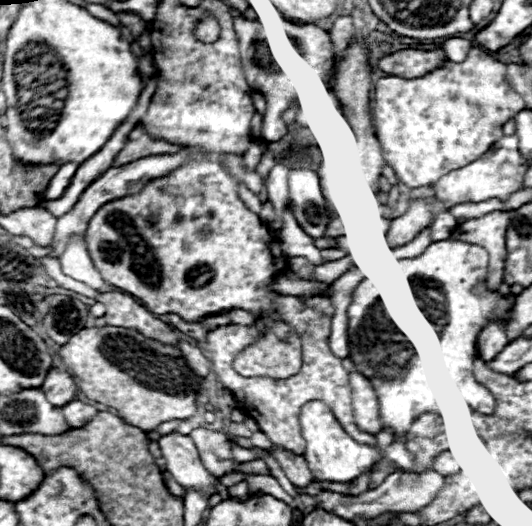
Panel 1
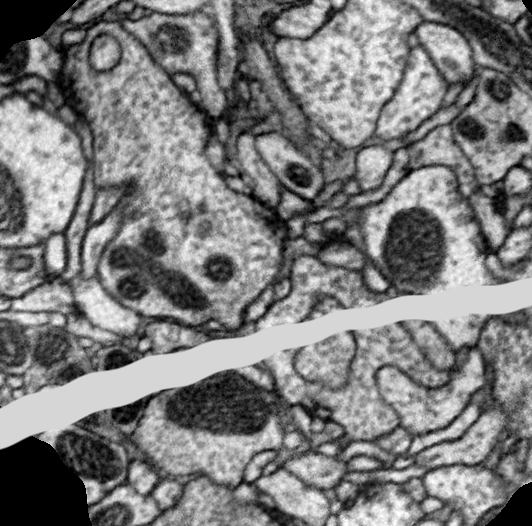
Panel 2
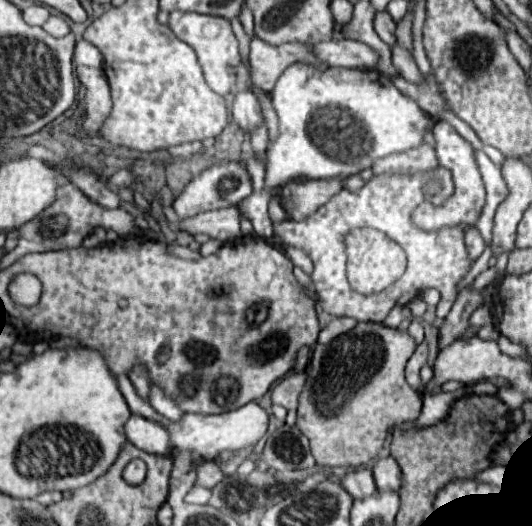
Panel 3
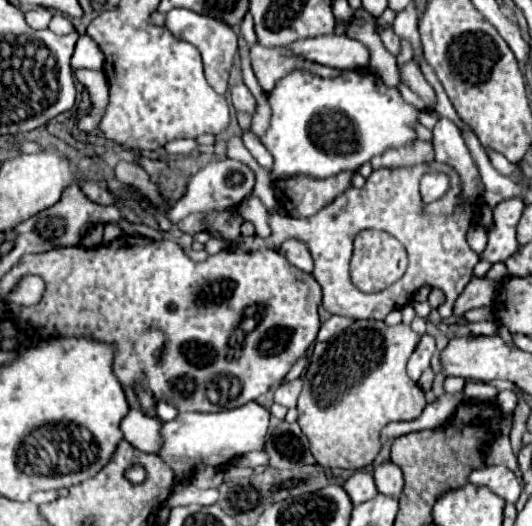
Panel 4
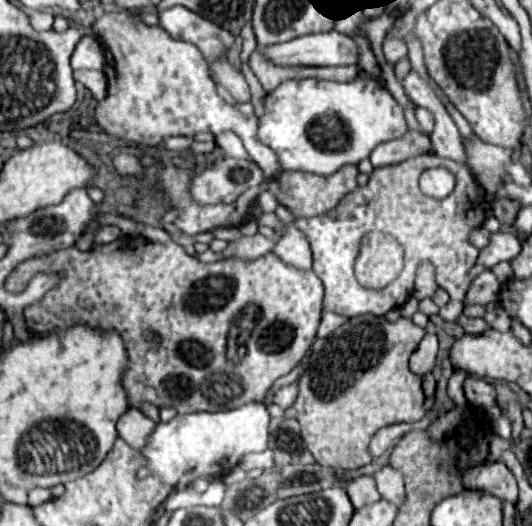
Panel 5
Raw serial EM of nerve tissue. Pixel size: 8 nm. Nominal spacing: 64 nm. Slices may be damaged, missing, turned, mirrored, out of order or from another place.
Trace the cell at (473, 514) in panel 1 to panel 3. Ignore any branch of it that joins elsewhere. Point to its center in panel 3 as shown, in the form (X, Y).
(522, 51)

